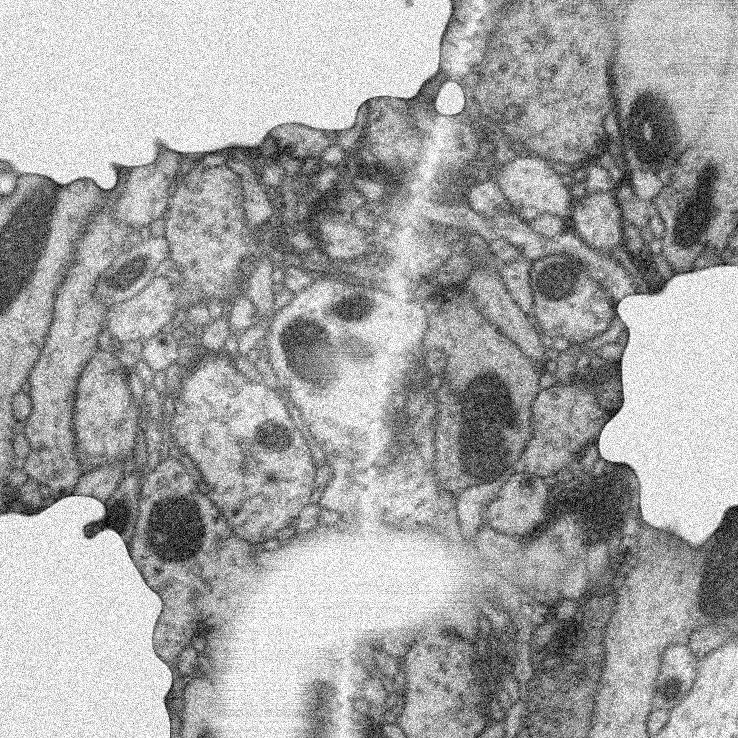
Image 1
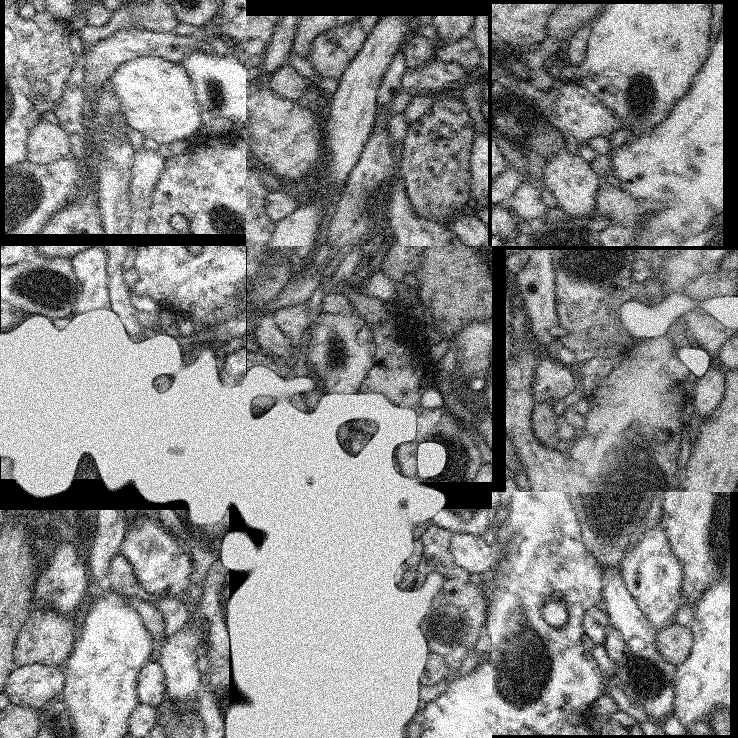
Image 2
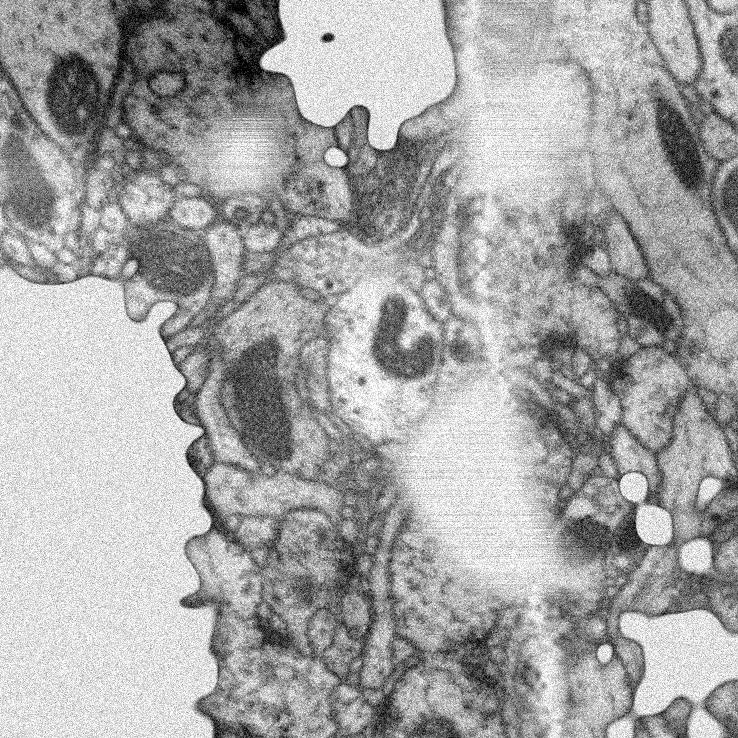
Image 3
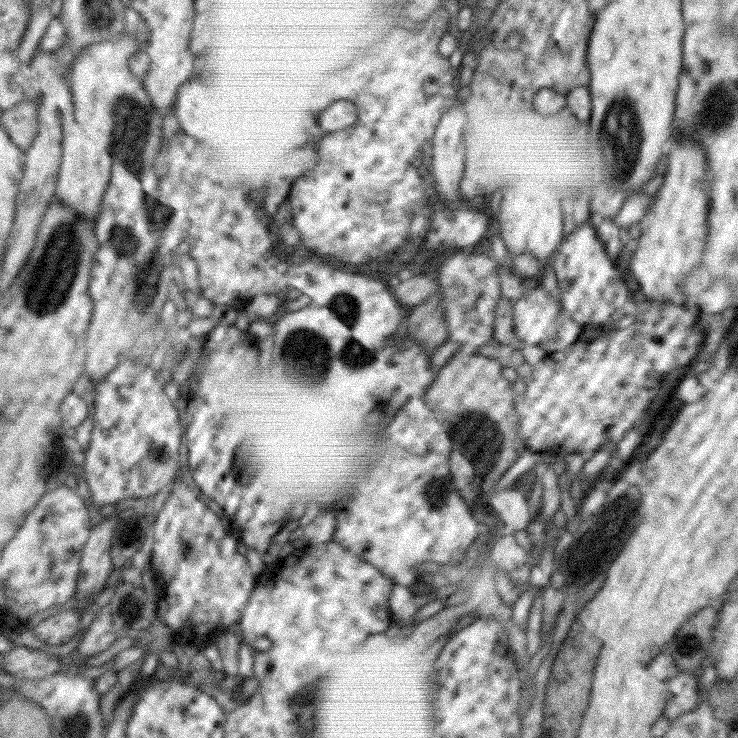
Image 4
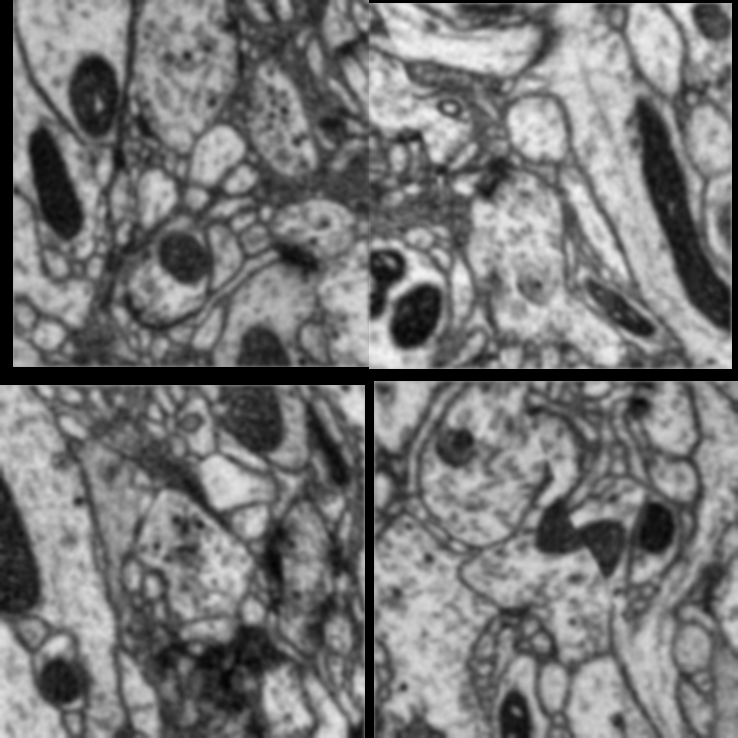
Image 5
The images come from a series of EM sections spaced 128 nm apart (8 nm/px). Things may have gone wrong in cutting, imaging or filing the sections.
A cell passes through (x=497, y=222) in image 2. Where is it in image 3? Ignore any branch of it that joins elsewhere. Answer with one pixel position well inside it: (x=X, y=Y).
(x=222, y=242)

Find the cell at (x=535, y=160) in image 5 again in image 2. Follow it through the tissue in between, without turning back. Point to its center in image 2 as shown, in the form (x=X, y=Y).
(x=158, y=93)

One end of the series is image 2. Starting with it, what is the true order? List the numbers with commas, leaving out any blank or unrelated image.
2, 3, 5, 1, 4

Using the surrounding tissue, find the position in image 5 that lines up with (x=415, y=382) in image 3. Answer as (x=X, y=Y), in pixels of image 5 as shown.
(x=403, y=355)

